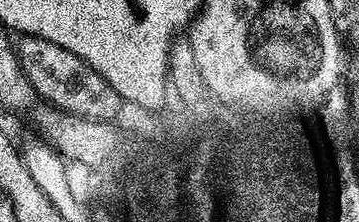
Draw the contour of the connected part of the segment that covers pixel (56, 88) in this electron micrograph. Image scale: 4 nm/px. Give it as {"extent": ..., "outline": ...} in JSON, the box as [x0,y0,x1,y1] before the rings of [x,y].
{"extent":[16,36,123,121],"outline":[[[22,36],[17,39],[16,53],[23,76],[31,84],[35,95],[41,101],[43,98],[43,103],[90,121],[111,121],[120,112],[123,101],[116,88],[80,60],[80,56],[68,52],[68,48],[60,48],[60,44],[52,44],[43,38]]]}

